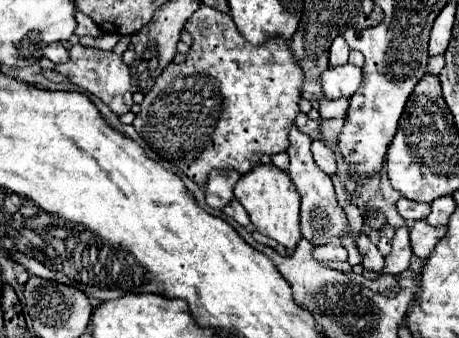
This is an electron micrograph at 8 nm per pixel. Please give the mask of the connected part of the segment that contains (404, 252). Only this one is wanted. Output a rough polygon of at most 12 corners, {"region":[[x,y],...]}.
{"region":[[409,230],[393,236],[385,258],[387,274],[401,274],[411,264]]}

